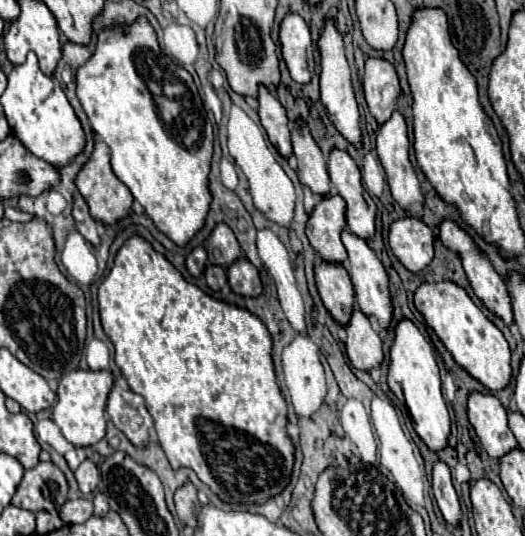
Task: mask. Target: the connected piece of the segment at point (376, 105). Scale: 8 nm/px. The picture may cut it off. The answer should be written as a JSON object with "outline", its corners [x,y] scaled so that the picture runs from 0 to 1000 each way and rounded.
{"outline":[[[703,106],[691,129],[691,166],[707,215],[718,229],[733,229],[752,203],[752,185],[760,174],[760,144],[752,125],[737,110]]]}

